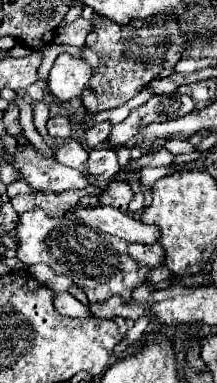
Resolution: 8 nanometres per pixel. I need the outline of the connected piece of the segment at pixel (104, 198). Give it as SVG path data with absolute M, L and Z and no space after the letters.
M113 180L101 196L83 196L79 200L79 208L97 208L97 206L111 206L117 208L119 212L127 212L127 206L133 198L133 190L127 182L117 182Z

